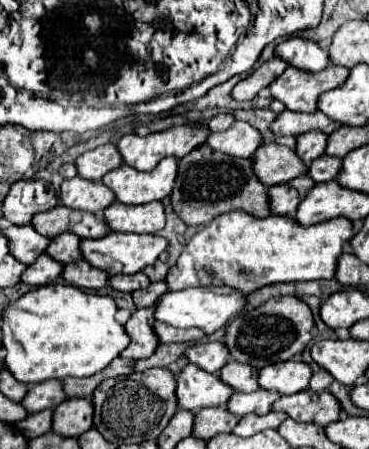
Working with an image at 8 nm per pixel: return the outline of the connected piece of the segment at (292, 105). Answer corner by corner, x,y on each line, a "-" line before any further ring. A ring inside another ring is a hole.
332,62
322,72
306,72
288,66
272,84
272,96
292,112
316,112
322,92
332,90
348,78
350,70

